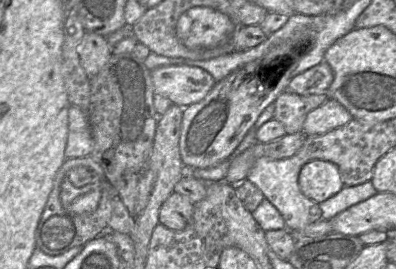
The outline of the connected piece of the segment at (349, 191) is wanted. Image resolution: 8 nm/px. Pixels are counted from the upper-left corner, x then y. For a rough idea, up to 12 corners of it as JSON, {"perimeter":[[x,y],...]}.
{"perimeter":[[371,181],[344,186],[319,204],[329,221],[377,193]]}

